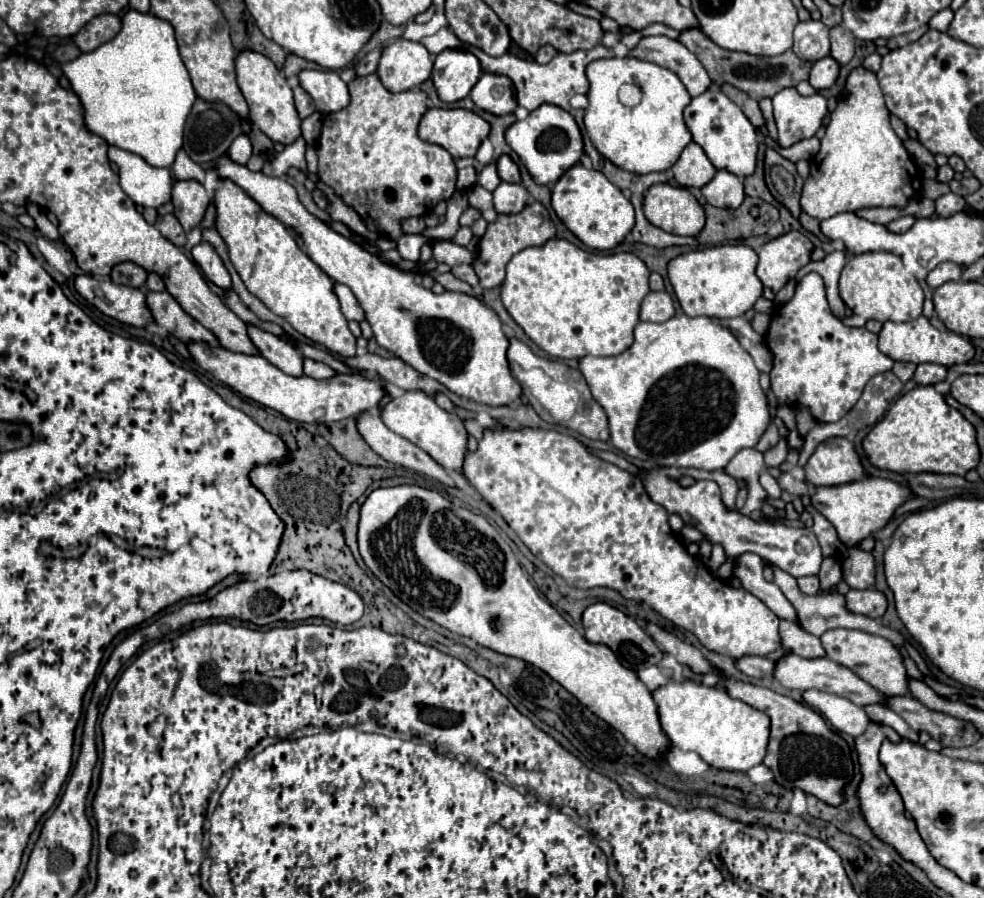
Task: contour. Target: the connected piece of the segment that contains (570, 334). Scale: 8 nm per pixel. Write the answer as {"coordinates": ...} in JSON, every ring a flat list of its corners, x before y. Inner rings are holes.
{"coordinates":[[550,239,540,247,526,247,510,259,500,299,528,339,552,357,580,359,584,355,620,355,634,341,632,331,640,321,640,303,650,291,648,275,648,267,634,253,594,253,564,239]]}

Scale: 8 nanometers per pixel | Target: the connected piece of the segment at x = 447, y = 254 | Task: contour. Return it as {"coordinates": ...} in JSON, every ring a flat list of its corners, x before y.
{"coordinates":[[438,241,432,245,434,251,434,259,438,263,446,263,446,265,458,265,458,263,468,263,472,265,476,261,476,253,468,251,466,247,454,245,454,243,446,243,446,241]]}

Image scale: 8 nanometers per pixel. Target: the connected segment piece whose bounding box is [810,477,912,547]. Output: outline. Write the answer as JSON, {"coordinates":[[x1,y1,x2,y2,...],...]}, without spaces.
{"coordinates":[[862,477,844,485,816,487,816,493,810,497,810,501,812,501,812,507,816,507,836,527,840,541,846,547,856,547,858,541,882,529,890,521,894,509,900,507,910,497,912,493,904,485,898,485,890,479]]}

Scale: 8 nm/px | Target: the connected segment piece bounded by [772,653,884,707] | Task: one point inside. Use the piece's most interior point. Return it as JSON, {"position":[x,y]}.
{"position":[794,672]}

